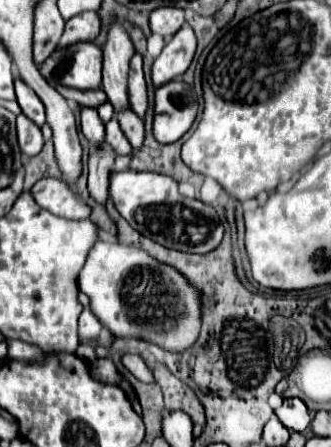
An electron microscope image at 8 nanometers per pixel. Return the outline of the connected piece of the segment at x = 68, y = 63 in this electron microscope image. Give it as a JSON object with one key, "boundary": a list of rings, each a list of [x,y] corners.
{"boundary":[[[76,43],[66,49],[56,49],[44,61],[40,73],[52,85],[98,89],[102,83],[102,49],[94,43]]]}

